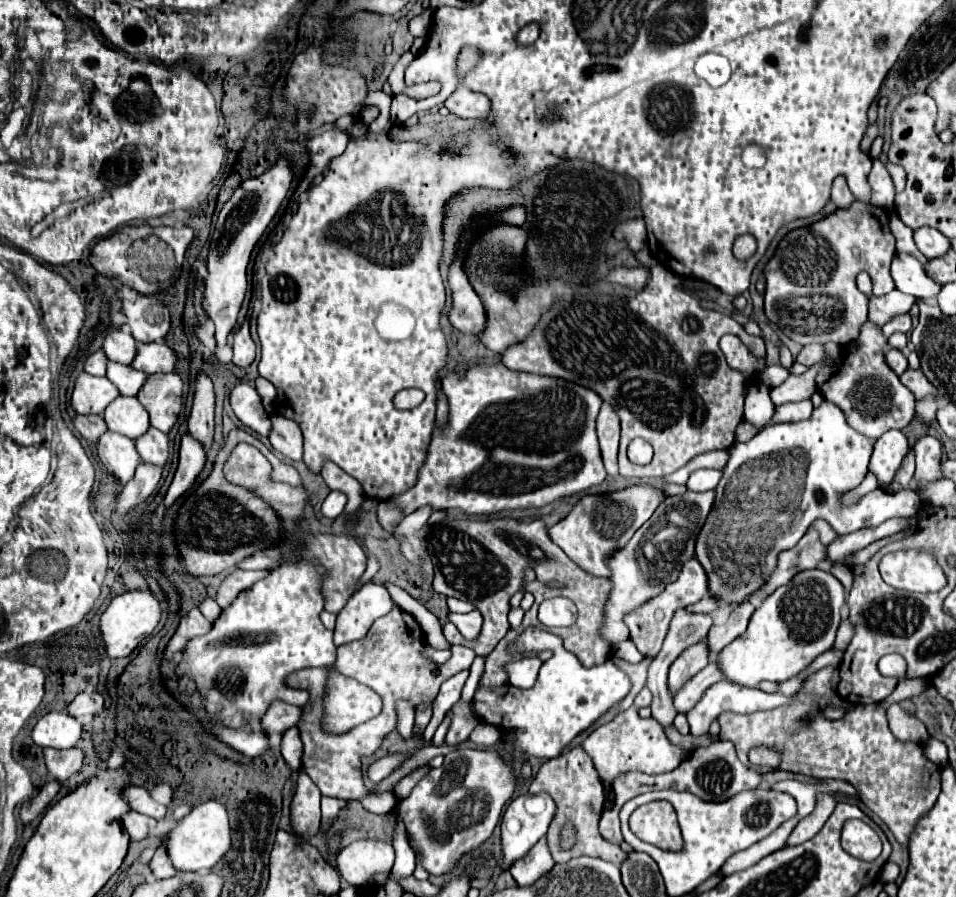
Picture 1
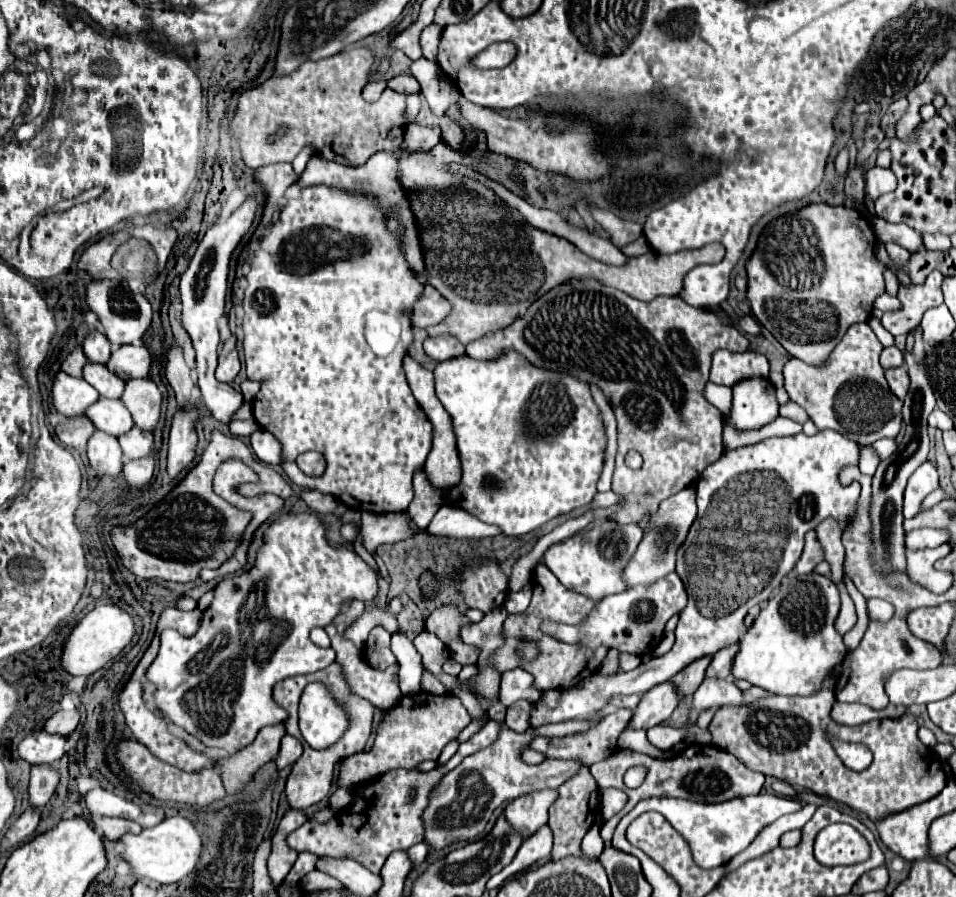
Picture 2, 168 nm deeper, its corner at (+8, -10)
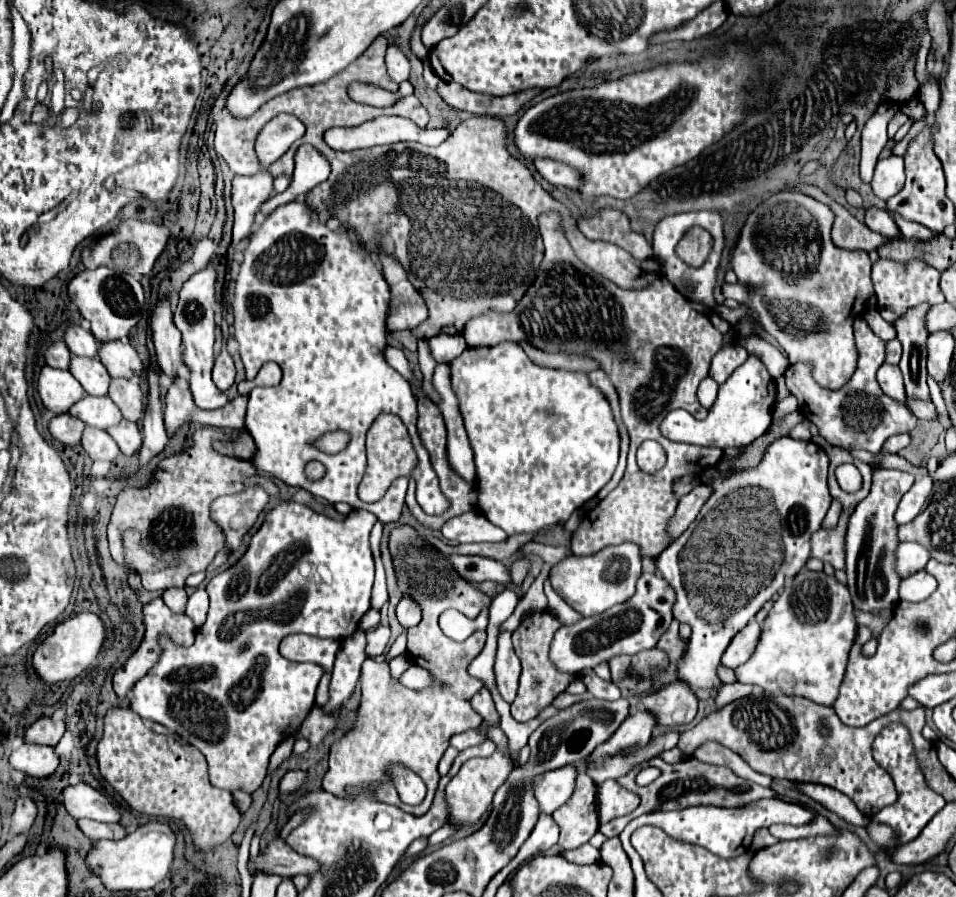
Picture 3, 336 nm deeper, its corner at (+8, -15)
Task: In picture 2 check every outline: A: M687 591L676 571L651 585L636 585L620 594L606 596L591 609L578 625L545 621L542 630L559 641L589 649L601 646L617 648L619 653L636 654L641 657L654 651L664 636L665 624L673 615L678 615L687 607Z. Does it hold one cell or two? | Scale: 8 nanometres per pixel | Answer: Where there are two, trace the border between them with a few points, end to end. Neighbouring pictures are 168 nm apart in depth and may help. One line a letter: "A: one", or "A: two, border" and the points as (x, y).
A: one

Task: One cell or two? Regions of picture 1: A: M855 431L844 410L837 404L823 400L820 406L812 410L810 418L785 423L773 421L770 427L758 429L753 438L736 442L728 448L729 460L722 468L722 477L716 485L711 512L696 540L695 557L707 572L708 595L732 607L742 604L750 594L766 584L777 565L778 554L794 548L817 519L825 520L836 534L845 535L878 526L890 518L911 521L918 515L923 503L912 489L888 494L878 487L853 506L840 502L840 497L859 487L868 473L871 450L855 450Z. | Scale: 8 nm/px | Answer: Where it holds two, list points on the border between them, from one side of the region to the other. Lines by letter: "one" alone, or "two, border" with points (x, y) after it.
A: one

